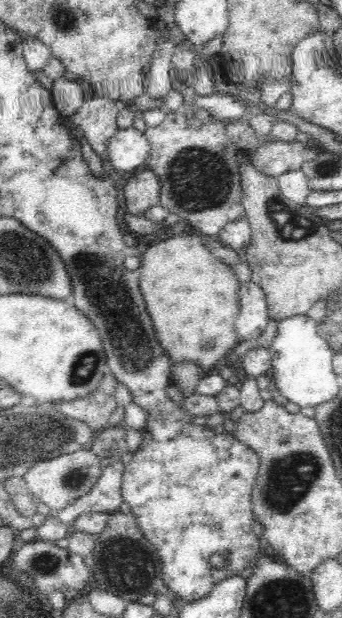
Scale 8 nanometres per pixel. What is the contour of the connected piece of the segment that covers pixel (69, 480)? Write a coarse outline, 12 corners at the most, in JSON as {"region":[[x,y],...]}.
{"region":[[89,447],[35,461],[29,492],[57,512],[87,495],[102,470]]}

